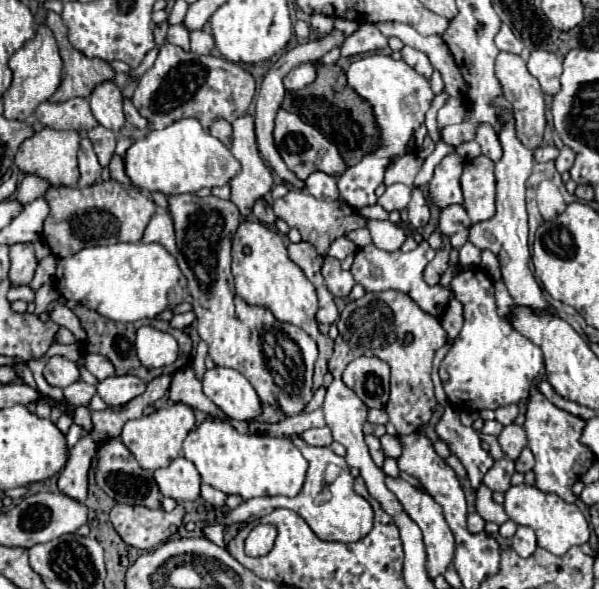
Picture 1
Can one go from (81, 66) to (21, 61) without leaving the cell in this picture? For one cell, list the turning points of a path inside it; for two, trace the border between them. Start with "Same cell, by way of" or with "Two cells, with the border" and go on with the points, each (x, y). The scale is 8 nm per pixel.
Two cells, with the border (45, 23), (52, 29), (61, 59), (63, 60), (63, 78), (61, 79), (60, 87), (52, 96)

